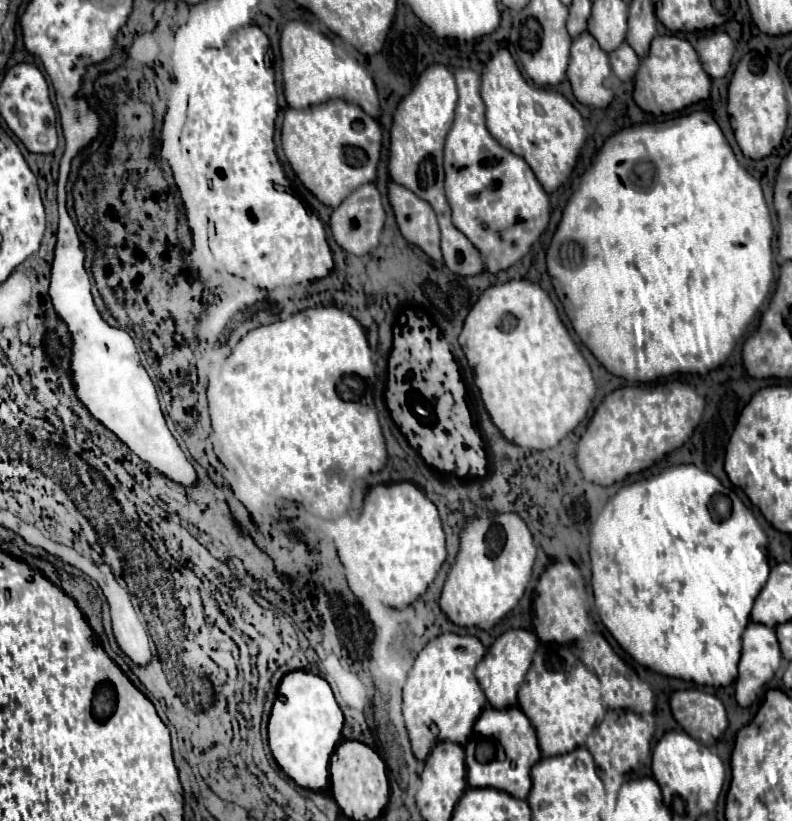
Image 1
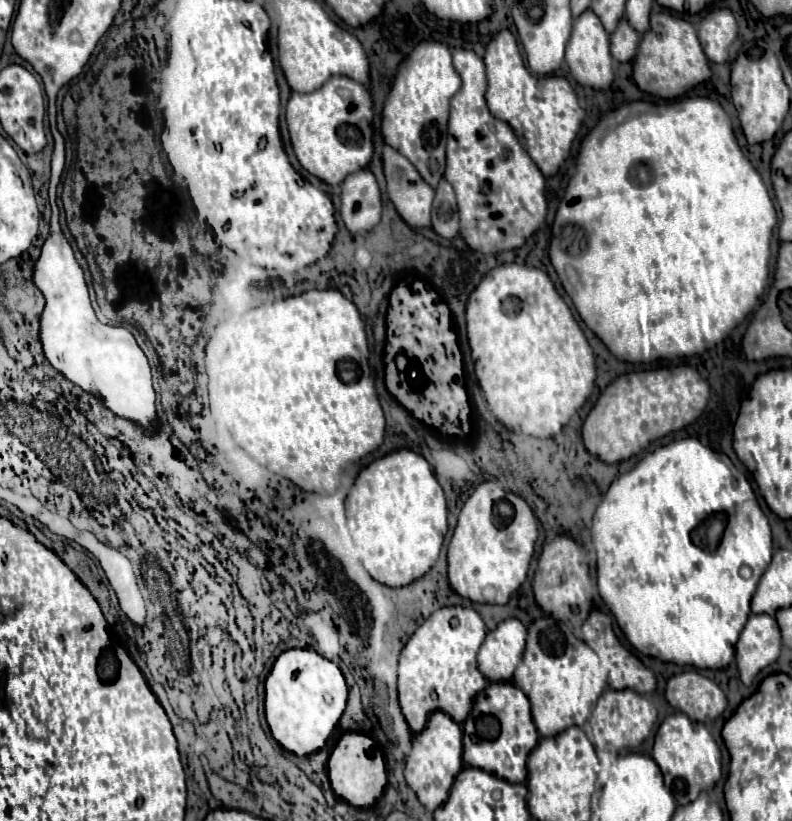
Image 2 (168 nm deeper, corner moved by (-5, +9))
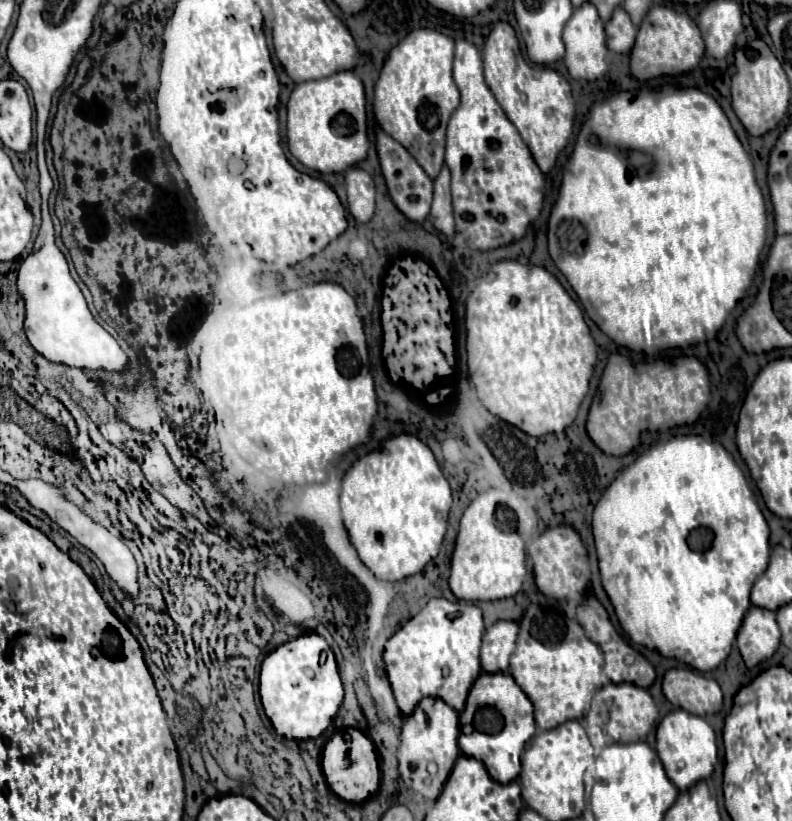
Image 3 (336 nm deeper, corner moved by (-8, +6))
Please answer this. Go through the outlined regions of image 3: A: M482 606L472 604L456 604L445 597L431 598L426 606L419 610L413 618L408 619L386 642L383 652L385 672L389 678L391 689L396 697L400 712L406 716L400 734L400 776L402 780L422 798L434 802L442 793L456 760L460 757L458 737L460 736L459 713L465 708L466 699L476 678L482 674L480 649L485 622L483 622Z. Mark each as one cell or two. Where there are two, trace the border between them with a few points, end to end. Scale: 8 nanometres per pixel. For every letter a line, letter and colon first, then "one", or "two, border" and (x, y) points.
A: two, border (459, 712), (439, 697), (424, 697), (406, 716)

